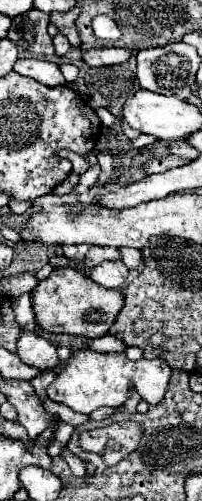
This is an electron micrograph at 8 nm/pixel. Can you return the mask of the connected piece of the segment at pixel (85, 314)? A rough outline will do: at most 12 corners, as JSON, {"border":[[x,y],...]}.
{"border":[[54,269],[32,301],[46,333],[106,335],[122,291]]}

